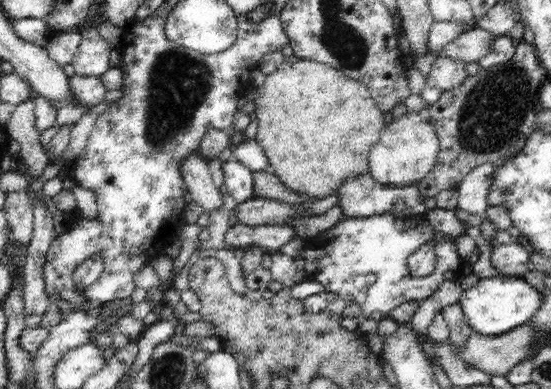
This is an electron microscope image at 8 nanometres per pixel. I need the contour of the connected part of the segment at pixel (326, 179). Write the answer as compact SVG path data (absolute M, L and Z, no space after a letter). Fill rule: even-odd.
M291 56L286 57L277 71L267 74L264 84L257 88L259 97L253 102L258 129L254 140L264 149L272 173L286 187L316 201L334 195L343 181L369 172L371 148L379 141L386 123L383 112L360 81L329 65Z

